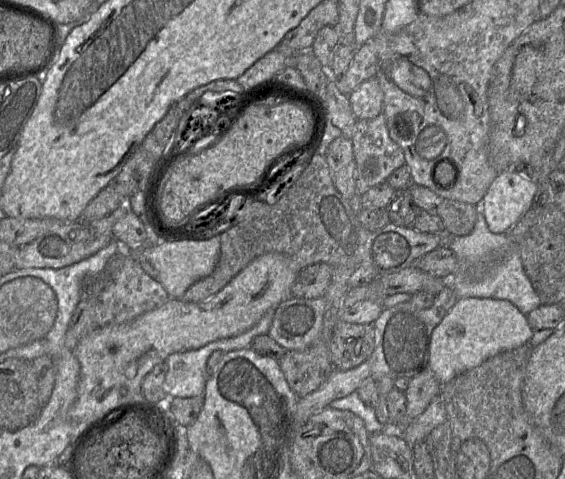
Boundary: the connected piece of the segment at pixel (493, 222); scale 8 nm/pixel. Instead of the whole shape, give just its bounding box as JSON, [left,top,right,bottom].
[481,169,537,234]

